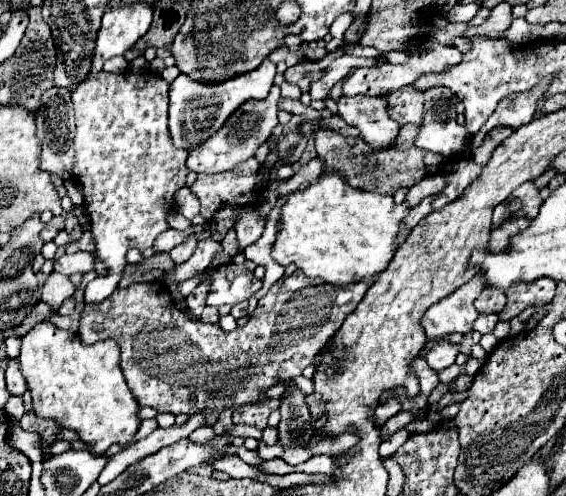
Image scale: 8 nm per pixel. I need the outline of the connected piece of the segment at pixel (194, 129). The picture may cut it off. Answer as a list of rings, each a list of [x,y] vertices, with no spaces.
[[[264,59],[264,63],[250,73],[236,75],[236,77],[216,83],[216,85],[190,81],[188,77],[178,75],[170,83],[170,119],[168,119],[170,135],[176,143],[176,147],[192,149],[192,147],[204,143],[214,131],[218,131],[224,125],[228,115],[236,107],[240,107],[244,101],[248,101],[250,97],[264,99],[274,83],[274,75],[276,75],[276,65],[270,59]]]

